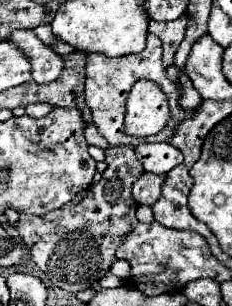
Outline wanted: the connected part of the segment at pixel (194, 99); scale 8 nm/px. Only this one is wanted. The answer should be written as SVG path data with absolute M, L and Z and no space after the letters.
M181 73L181 75L179 75L179 81L181 81L181 85L183 85L181 107L185 107L185 109L195 109L195 107L199 107L203 99L201 99L201 95L195 91L195 87L191 85L189 77L187 77L185 73Z

